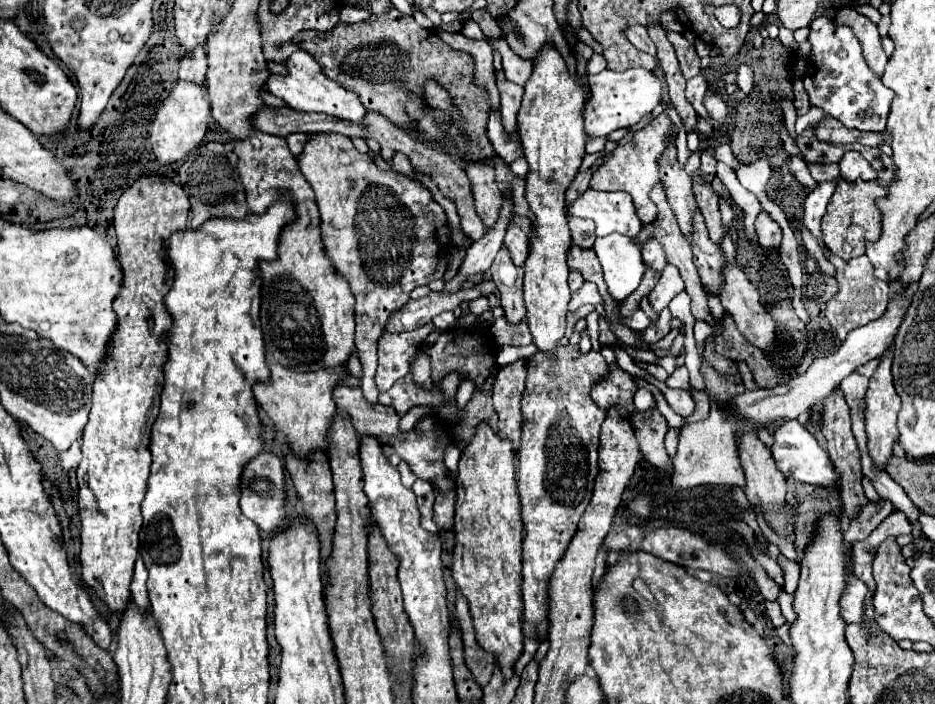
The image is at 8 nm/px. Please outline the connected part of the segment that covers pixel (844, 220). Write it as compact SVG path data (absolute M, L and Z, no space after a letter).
M839 179L837 191L827 205L827 213L823 215L823 241L829 251L841 259L853 259L865 253L867 241L877 241L881 235L881 211L875 205L877 197L885 197L887 189L883 189L877 181L845 181Z

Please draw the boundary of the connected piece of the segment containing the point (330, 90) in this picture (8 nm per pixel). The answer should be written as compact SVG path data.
M295 51L289 59L287 59L287 69L289 75L271 75L267 79L267 87L269 93L273 93L275 97L283 99L291 109L297 111L315 111L315 113L327 113L333 115L337 119L343 121L351 121L355 125L363 125L363 119L367 115L367 109L363 107L363 103L359 101L359 97L347 89L343 89L341 85L337 85L335 81L331 81L327 75L323 75L323 71L319 69L319 65L315 63L315 59L305 53L305 51Z

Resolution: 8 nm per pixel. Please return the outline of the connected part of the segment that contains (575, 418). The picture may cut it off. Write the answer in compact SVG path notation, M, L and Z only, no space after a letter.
M579 345L559 347L555 355L545 355L537 351L527 363L527 385L523 391L521 411L523 411L523 445L517 453L517 483L521 497L521 517L523 517L523 603L525 603L525 625L523 633L533 637L547 637L547 589L549 579L557 561L563 557L571 537L577 531L577 523L591 501L593 481L597 475L597 443L599 429L605 421L605 413L591 399L591 387L607 373L607 361L599 351L581 353Z

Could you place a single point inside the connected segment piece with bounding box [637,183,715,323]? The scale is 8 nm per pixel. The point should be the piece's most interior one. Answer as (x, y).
(677, 249)

